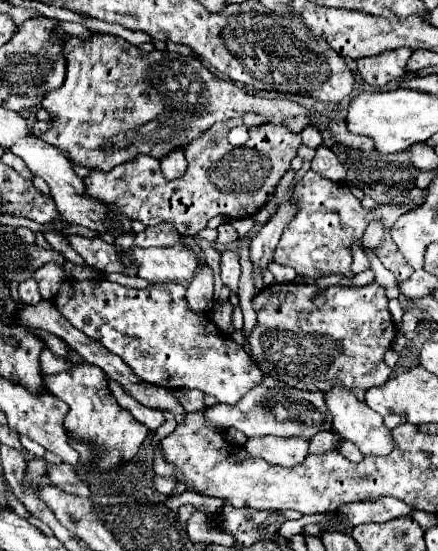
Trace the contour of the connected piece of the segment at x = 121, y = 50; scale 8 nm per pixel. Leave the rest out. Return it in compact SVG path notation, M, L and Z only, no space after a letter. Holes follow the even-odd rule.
M96 32L90 40L80 40L80 38L68 36L68 38L66 38L66 44L64 44L64 56L66 56L66 60L68 60L66 82L64 82L62 88L50 92L50 94L44 96L44 100L42 100L42 108L50 112L52 128L50 128L48 132L44 132L40 138L42 138L44 142L48 142L50 146L56 146L56 148L58 148L58 150L60 150L60 152L62 152L62 154L72 162L72 164L76 164L76 166L86 166L86 168L90 168L90 170L102 170L102 172L108 172L108 170L112 170L112 168L118 166L118 164L126 164L128 160L134 160L136 154L146 154L146 156L152 156L152 158L156 158L156 160L162 160L168 152L172 152L172 148L186 148L192 140L196 140L196 136L202 136L202 132L206 132L214 122L218 122L218 120L228 120L228 118L240 118L240 116L246 114L246 112L262 114L262 116L266 116L268 122L272 122L272 124L282 124L286 118L294 118L294 116L308 116L308 118L312 120L310 124L314 124L316 128L320 128L320 126L326 128L332 136L338 138L338 142L348 144L348 146L352 146L354 150L366 152L366 154L370 154L370 156L380 156L380 152L376 152L372 140L348 132L346 126L344 126L344 122L330 122L330 124L326 124L326 120L324 120L320 114L314 114L314 118L312 118L310 110L302 108L300 104L296 104L296 102L292 102L292 100L284 100L284 98L282 98L282 100L280 100L280 98L278 98L278 100L266 100L266 98L260 98L260 96L248 94L246 90L238 88L234 82L220 80L218 76L214 76L214 74L212 74L212 72L210 72L210 70L208 70L200 60L196 60L196 58L192 58L192 56L180 56L180 54L174 54L174 52L168 52L168 50L166 50L166 52L162 52L162 50L142 52L140 48L128 44L126 40L122 40L122 38L118 38L118 36L112 36L112 34L100 34L100 32ZM140 128L142 128L142 136L128 136L128 132L138 132Z

